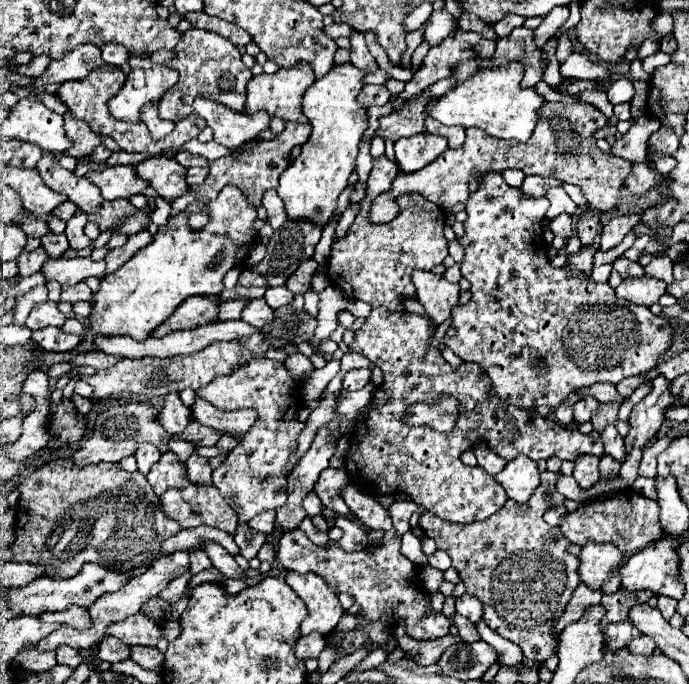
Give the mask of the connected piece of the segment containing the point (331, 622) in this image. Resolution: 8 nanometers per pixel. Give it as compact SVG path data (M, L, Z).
M288 573L286 583L296 591L296 595L306 603L308 617L302 621L300 633L320 633L328 635L336 629L344 609L340 607L338 595L328 589L324 579L316 573Z

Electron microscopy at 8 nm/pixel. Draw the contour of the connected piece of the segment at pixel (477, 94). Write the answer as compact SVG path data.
M512 63L508 67L496 69L480 69L474 77L450 89L446 95L438 99L434 109L428 111L430 117L438 119L444 125L462 125L462 127L478 127L492 137L498 139L516 139L528 141L532 129L536 125L536 117L540 107L546 103L542 95L536 93L534 87L520 87L524 77L524 65Z

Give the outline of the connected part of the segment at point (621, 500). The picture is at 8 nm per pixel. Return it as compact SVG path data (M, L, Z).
M622 491L602 501L590 501L580 505L574 513L568 513L568 517L560 523L560 531L570 543L576 543L580 547L586 545L588 541L614 543L620 547L620 551L626 557L630 557L638 549L662 537L658 513L660 513L660 507L656 505L656 501L646 499L634 491Z

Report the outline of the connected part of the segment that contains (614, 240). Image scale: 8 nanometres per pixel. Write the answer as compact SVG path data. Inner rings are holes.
M638 213L610 219L610 221L604 225L604 229L602 229L600 251L610 251L610 249L614 249L614 247L624 239L624 235L626 235L638 221L640 221L640 215L638 215Z

